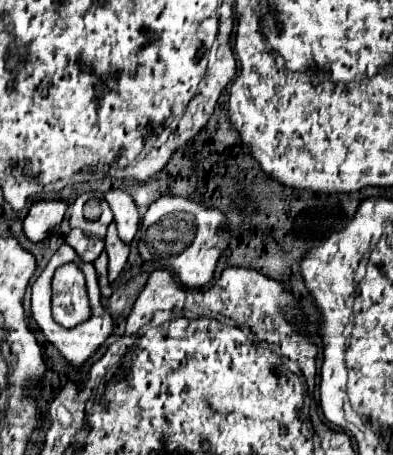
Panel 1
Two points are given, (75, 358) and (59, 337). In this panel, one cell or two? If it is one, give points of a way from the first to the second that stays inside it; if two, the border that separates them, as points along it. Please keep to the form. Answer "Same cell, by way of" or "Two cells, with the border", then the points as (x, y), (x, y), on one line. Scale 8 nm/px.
Same cell, by way of (64, 349)

